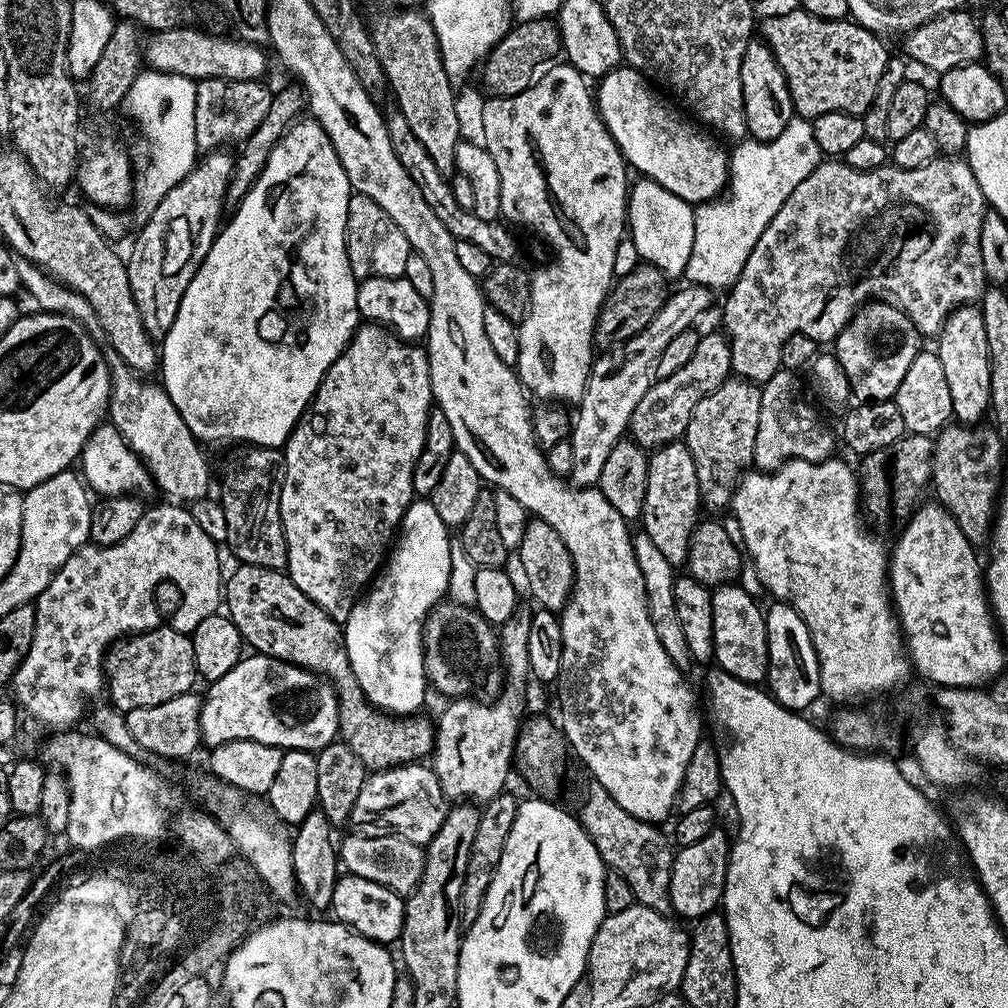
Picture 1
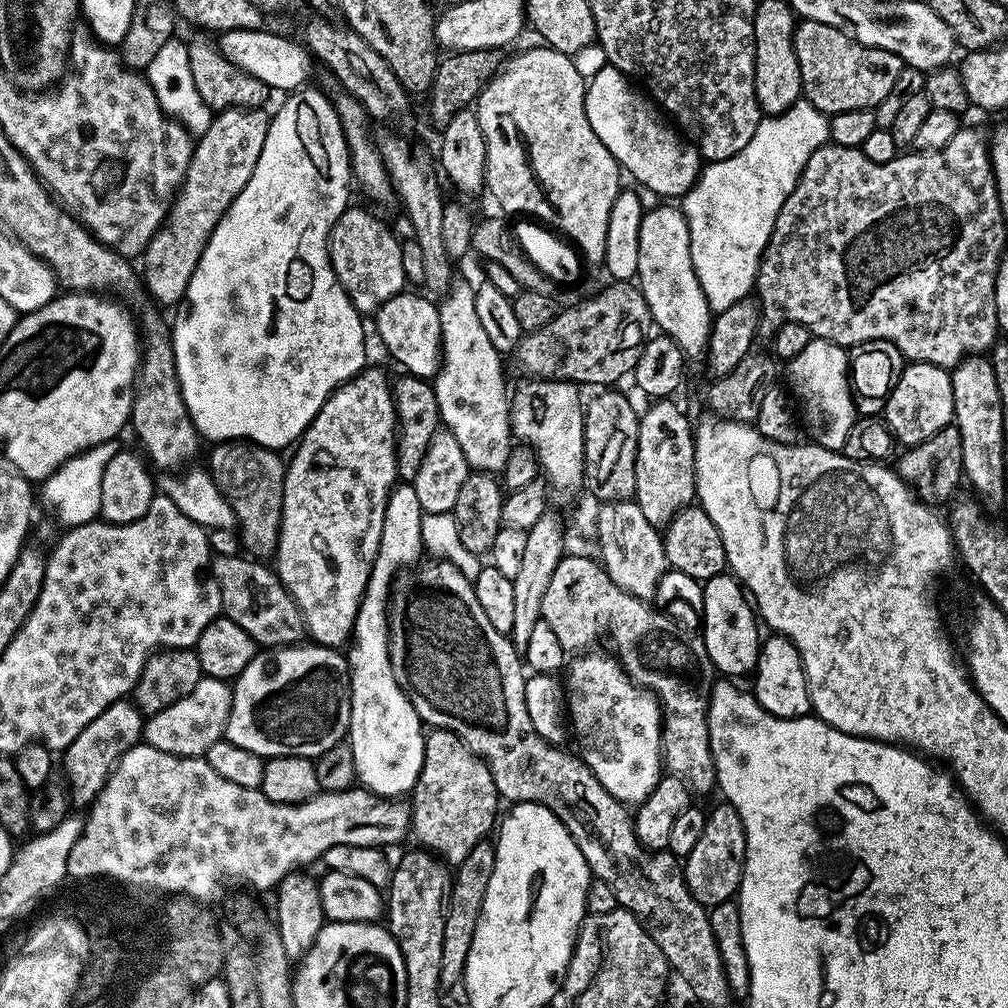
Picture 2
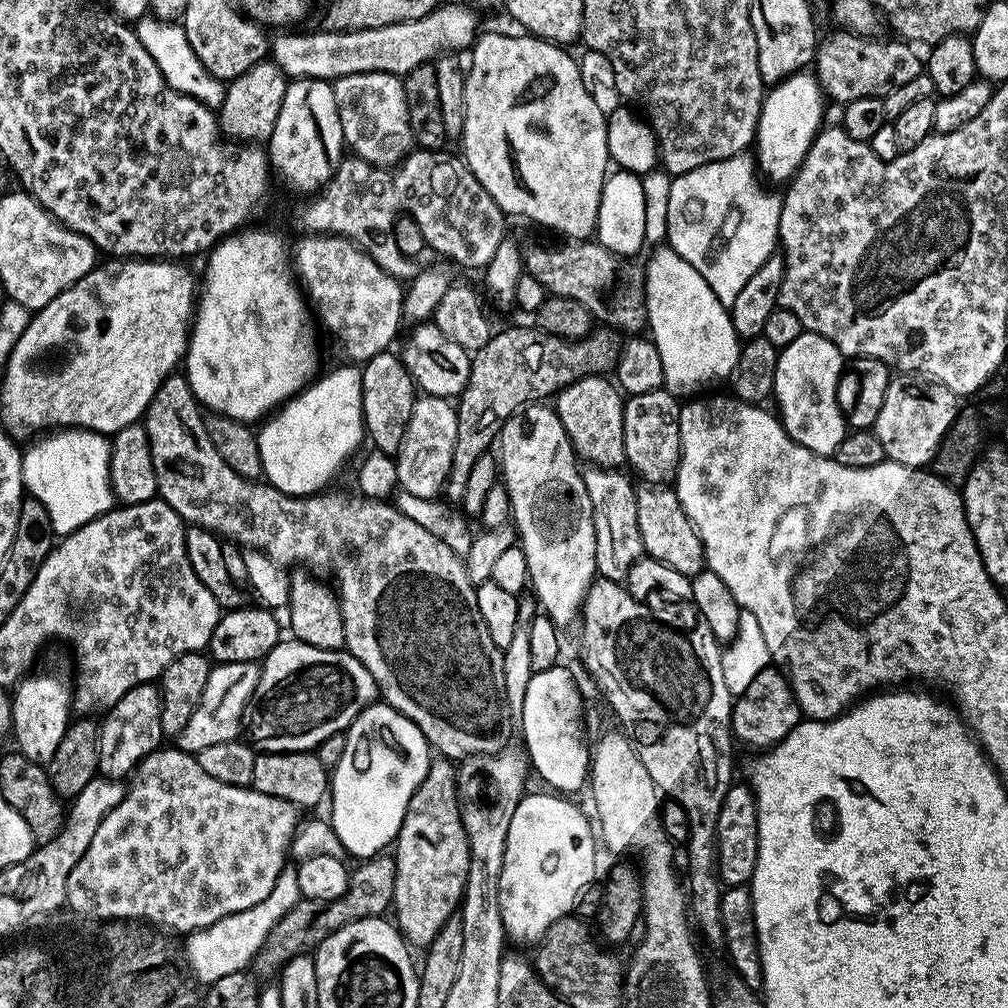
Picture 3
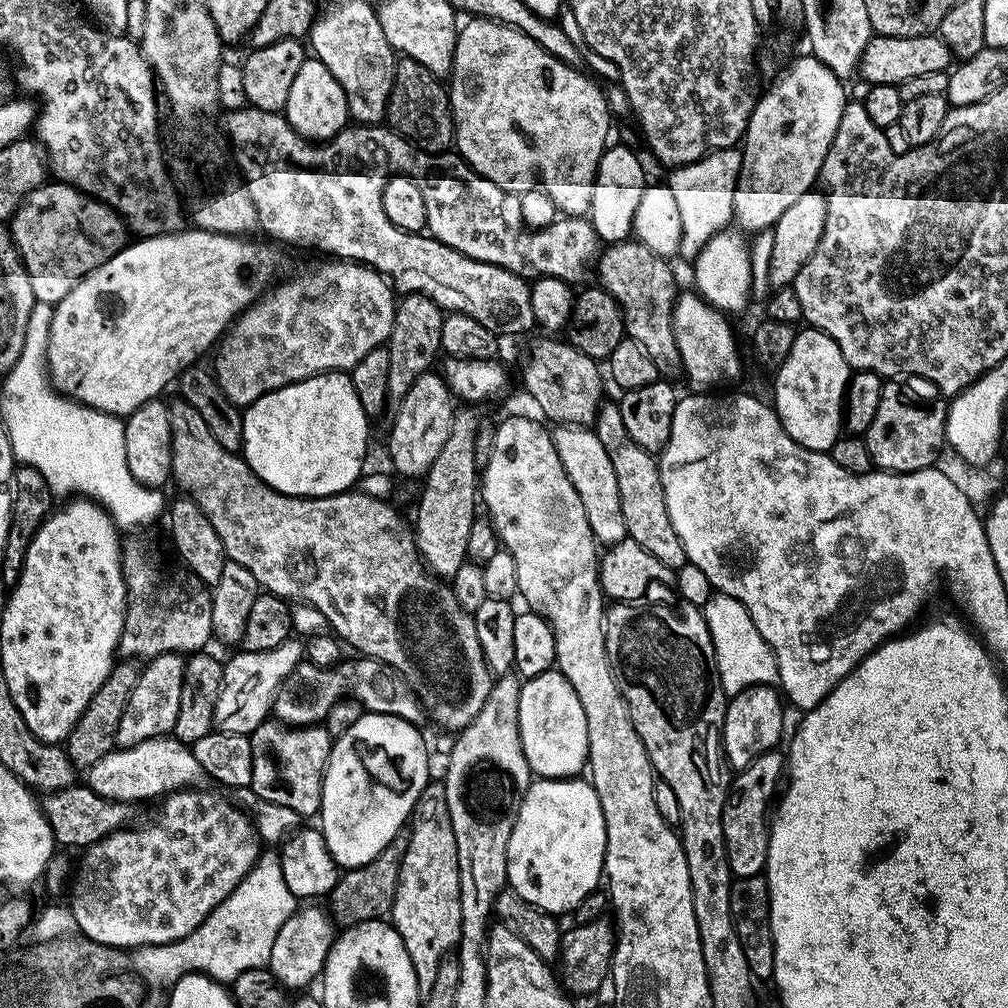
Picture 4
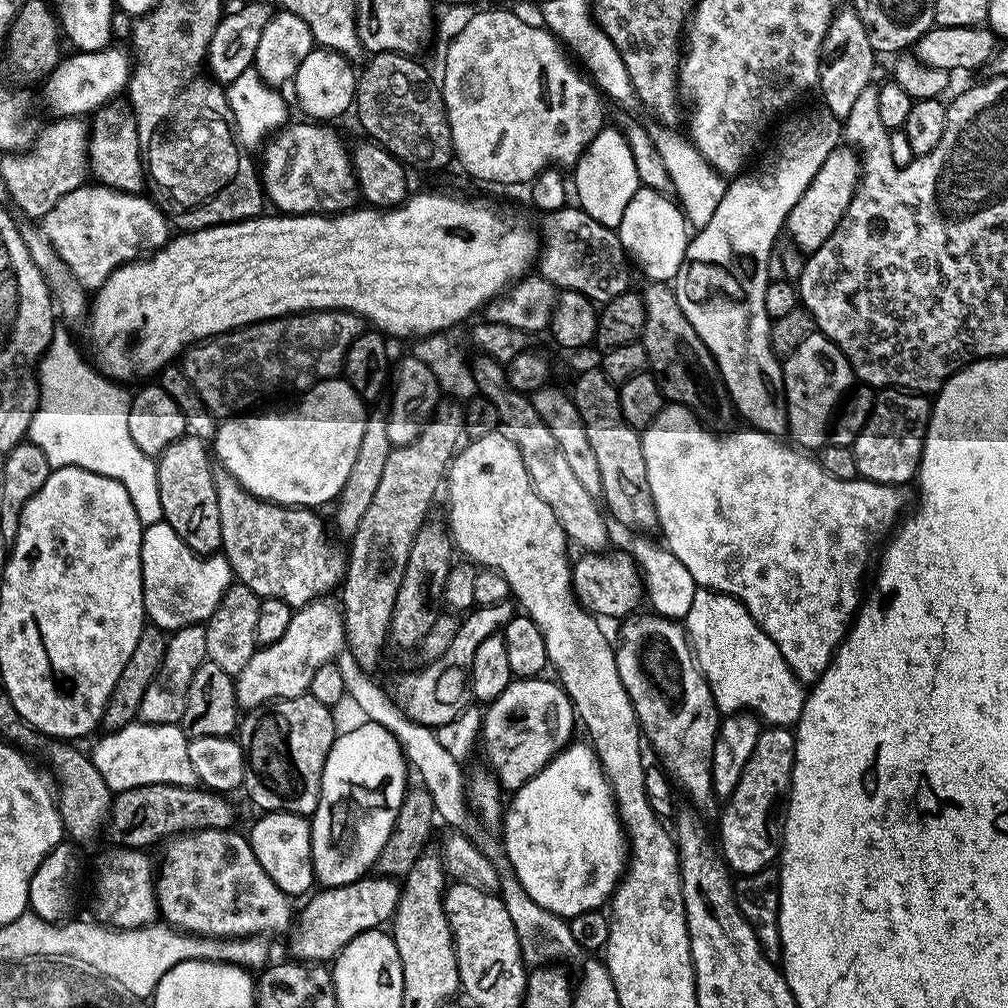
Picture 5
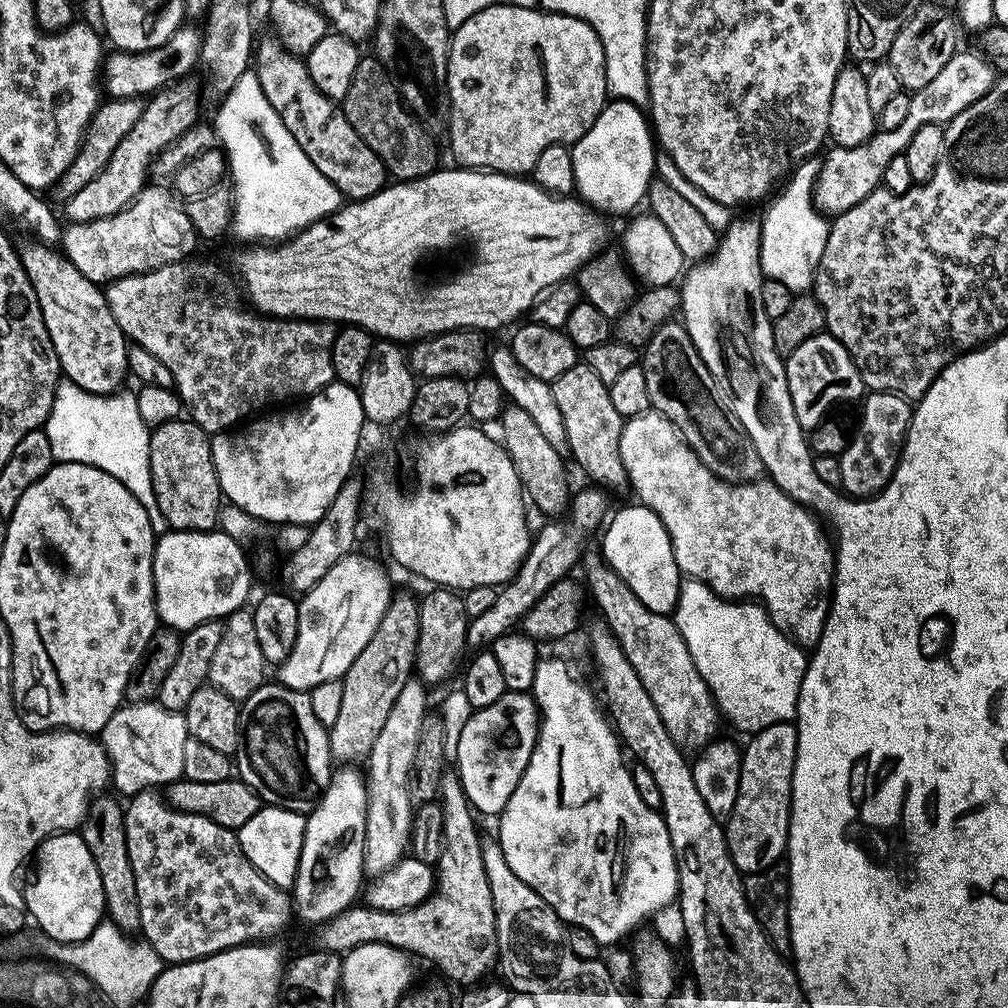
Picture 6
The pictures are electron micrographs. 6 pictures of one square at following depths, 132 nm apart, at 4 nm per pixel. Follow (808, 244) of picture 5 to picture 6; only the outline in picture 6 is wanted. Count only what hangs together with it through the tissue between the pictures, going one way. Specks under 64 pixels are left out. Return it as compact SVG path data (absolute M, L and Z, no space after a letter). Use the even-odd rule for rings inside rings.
M976 50L955 52L950 62L942 66L941 72L927 86L922 86L922 90L911 93L910 110L906 113L902 126L894 126L894 130L878 130L866 142L862 142L862 146L849 148L832 146L829 147L828 153L827 151L823 153L820 173L816 185L813 186L812 196L816 207L824 214L839 214L858 206L858 202L866 199L875 188L881 187L884 168L890 166L890 161L894 157L904 154L906 146L910 146L910 138L914 138L914 134L918 134L922 126L947 125L949 120L962 114L962 110L976 104L978 98L982 98L982 94L986 94L997 79L998 73L987 56Z

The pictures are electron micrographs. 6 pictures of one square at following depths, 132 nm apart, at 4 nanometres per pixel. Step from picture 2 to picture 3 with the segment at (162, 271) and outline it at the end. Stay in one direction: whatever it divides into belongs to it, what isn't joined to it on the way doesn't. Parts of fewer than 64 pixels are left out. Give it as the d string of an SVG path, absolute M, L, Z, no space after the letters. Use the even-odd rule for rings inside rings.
M265 58L259 64L250 66L246 74L242 74L225 87L224 101L218 109L221 133L229 141L267 142L271 140L274 122L278 122L278 110L282 110L282 98L286 94L289 83L289 77L285 76L284 71L273 64L271 59Z

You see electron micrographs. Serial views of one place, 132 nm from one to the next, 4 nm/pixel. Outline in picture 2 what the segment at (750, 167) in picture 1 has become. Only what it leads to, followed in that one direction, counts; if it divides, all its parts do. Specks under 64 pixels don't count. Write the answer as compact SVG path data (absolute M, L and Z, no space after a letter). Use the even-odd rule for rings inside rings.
M803 98L796 100L794 106L782 114L765 115L758 130L754 130L754 138L750 138L750 142L746 142L738 154L725 160L705 163L692 188L683 195L682 211L690 230L690 258L713 313L730 310L734 302L749 299L756 282L756 271L760 268L760 257L774 230L782 202L786 202L799 182L810 154L829 143L828 121L829 117L825 113L818 111L809 100Z

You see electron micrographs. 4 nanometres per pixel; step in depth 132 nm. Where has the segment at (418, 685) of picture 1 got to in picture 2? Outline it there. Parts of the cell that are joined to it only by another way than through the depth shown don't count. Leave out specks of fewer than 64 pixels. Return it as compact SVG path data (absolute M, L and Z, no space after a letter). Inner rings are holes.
M402 482L396 485L388 496L382 540L356 615L350 647L346 652L352 678L352 716L349 719L346 740L354 750L356 779L369 792L385 798L400 798L411 793L424 761L425 729L410 698L394 678L394 670L388 657L390 589L397 573L405 566L415 565L425 551L422 516L421 502L411 483Z

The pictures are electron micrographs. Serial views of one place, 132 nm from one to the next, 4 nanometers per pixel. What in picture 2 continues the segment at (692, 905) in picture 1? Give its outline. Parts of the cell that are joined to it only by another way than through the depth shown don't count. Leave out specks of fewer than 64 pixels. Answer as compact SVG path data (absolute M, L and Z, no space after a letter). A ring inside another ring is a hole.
M720 802L713 812L707 813L706 830L702 830L698 846L690 850L682 864L690 894L694 894L696 901L709 910L733 899L740 890L745 858L746 830L742 826L742 818L738 818L738 810L734 810L734 806Z

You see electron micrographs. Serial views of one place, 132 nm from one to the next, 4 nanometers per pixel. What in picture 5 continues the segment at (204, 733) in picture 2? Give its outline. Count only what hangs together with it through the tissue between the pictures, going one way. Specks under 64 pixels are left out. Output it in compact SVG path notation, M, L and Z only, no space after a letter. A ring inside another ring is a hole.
M327 599L313 600L303 608L293 611L290 627L282 638L273 644L257 647L256 653L235 677L236 703L241 709L257 708L272 700L285 700L307 693L314 670L323 664L331 664L345 647L344 617L341 609L327 604Z

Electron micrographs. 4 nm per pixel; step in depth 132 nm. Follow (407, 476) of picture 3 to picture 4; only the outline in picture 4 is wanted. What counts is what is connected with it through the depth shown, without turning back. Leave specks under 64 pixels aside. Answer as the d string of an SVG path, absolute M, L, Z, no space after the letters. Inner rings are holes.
M436 370L422 373L402 398L401 408L387 429L388 456L393 466L404 476L423 477L430 470L434 458L438 458L438 450L442 450L446 434L450 434L453 415L454 397L443 375Z

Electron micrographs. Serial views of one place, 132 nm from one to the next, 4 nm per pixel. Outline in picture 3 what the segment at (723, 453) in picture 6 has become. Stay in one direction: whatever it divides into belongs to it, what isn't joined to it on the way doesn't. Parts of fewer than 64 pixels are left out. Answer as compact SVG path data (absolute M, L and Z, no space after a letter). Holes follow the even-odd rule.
M591 239L560 243L564 244L557 248L551 248L548 244L532 244L528 249L525 247L522 252L525 273L542 282L547 295L582 302L582 306L586 306L588 313L601 325L624 334L643 333L648 322L643 267L639 263L636 265L635 259L615 256L606 250L606 246Z

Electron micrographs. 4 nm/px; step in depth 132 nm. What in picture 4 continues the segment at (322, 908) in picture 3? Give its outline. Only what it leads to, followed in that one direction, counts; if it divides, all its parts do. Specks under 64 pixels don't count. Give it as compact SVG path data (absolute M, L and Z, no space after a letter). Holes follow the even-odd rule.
M401 830L398 834L394 834L394 838L382 850L382 854L378 854L368 864L347 869L337 879L336 886L330 893L330 901L332 900L330 915L337 925L360 924L363 920L378 920L391 913L406 846L410 846L410 831Z

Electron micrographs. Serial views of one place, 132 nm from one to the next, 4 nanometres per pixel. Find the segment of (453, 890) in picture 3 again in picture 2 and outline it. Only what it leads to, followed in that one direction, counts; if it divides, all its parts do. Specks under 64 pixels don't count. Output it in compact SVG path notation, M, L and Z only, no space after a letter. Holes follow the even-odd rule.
M445 728L431 729L424 738L422 770L418 774L416 785L412 787L410 793L411 839L416 839L420 843L417 845L421 849L431 852L445 865L458 865L462 862L462 858L466 858L466 854L470 854L470 850L474 850L474 846L478 846L480 840L489 835L488 831L491 828L493 831L498 820L496 800L498 801L498 793L487 764L473 754L461 740L457 740L456 735L450 730Z

